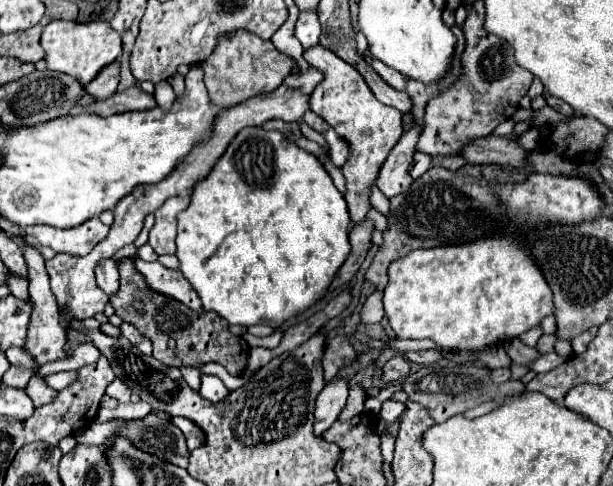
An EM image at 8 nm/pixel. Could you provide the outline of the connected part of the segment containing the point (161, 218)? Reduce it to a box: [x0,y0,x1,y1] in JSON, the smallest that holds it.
[148,193,190,255]

